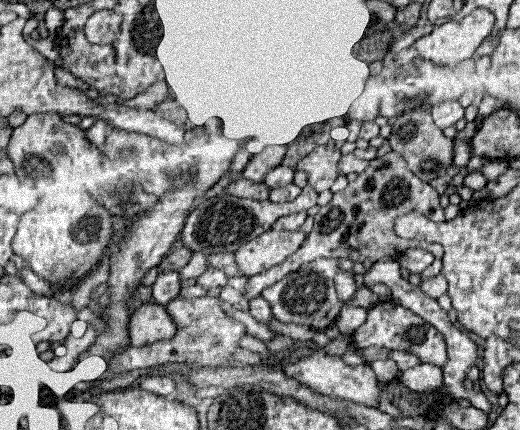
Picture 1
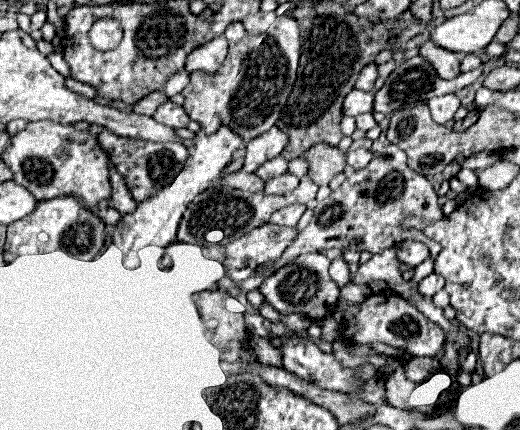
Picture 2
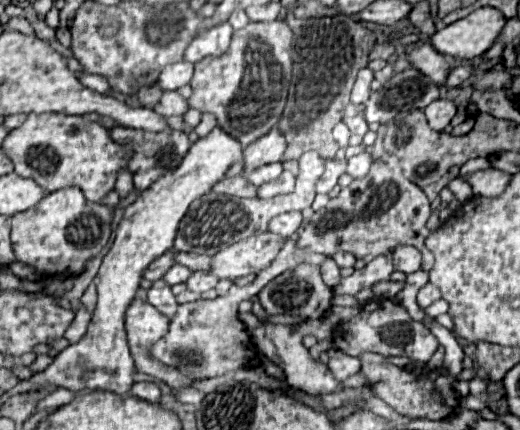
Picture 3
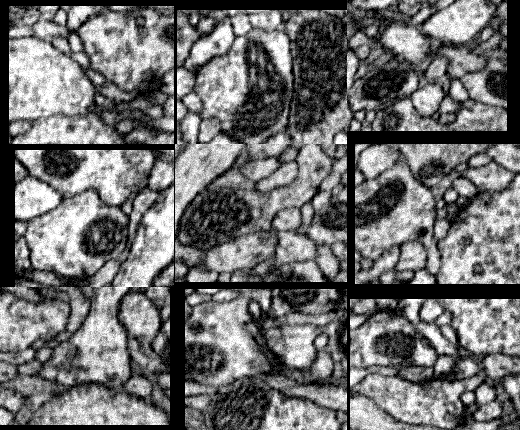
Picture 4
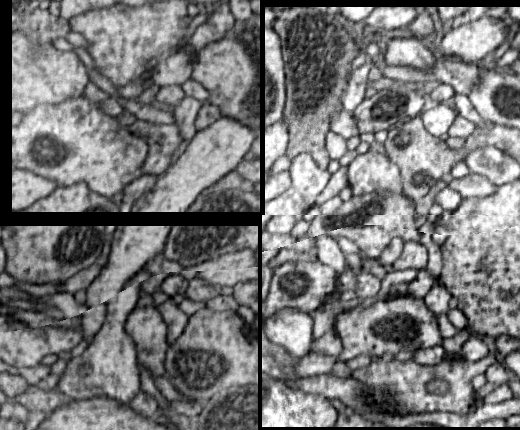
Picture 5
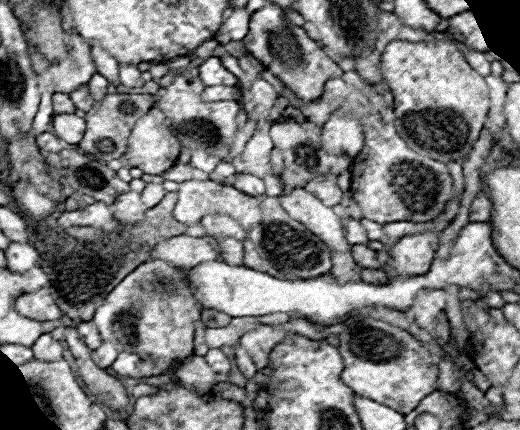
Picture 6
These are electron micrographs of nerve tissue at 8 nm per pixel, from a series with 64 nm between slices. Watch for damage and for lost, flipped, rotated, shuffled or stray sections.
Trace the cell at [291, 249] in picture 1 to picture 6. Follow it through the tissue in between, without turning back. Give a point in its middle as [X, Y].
[300, 204]

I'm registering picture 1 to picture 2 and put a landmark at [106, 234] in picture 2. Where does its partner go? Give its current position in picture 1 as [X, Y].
[117, 225]

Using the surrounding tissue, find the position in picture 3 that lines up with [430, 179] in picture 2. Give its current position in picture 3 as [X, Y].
[426, 187]

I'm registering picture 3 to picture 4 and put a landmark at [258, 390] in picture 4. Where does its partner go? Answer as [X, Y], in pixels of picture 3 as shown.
[247, 388]

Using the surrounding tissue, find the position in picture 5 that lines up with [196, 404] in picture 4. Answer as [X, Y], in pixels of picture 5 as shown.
[192, 411]

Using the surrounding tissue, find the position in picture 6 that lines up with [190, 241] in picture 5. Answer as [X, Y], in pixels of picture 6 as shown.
[306, 255]

